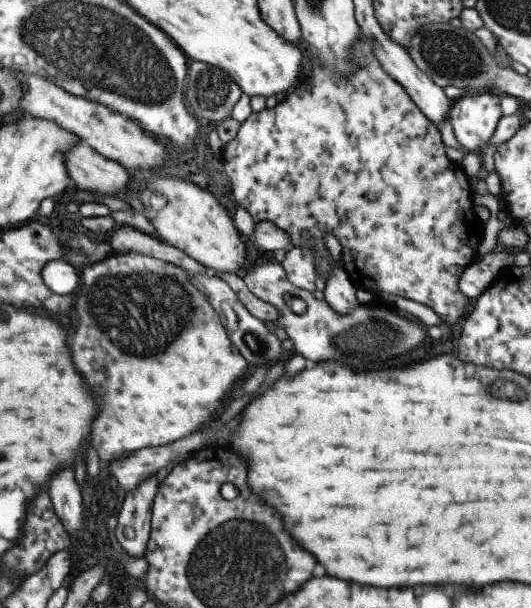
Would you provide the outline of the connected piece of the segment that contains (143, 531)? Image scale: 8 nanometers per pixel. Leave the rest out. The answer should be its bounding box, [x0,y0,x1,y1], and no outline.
[116,474,159,558]

